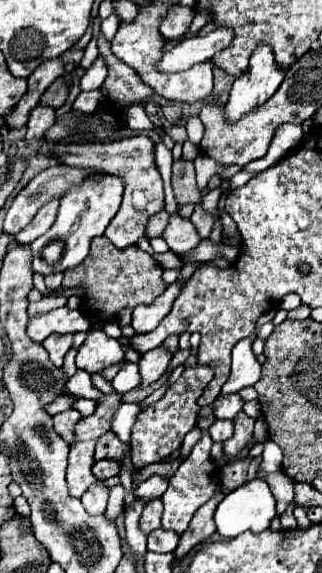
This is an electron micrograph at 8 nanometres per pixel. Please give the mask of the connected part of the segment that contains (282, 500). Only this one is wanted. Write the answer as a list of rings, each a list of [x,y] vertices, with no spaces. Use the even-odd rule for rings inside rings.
[[[283,471],[267,475],[265,481],[271,487],[271,493],[273,493],[275,501],[277,501],[277,515],[281,517],[287,511],[287,505],[295,503],[295,499],[293,499],[293,483],[291,483],[291,479],[287,479],[283,475]]]

